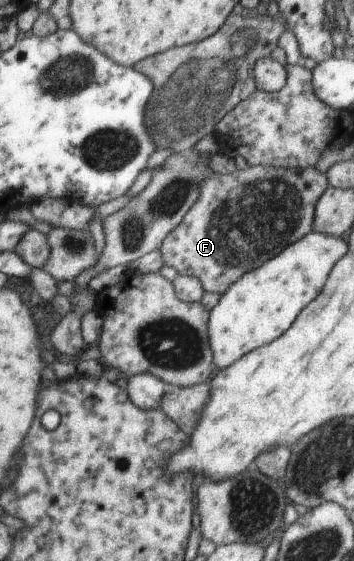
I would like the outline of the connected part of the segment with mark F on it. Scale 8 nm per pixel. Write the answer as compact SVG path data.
M273 165L248 166L245 170L224 175L222 185L218 187L218 175L211 173L200 184L200 195L196 203L188 210L182 221L165 238L161 238L159 250L163 263L176 269L178 275L196 276L206 292L221 296L237 279L246 272L259 268L270 257L284 251L294 241L302 239L313 231L315 207L324 190L329 186L326 173L308 168L277 168Z

